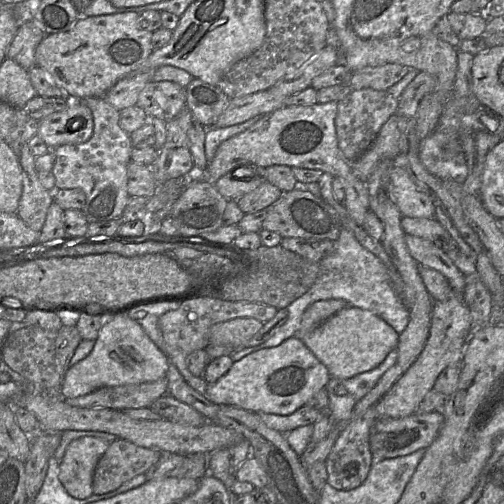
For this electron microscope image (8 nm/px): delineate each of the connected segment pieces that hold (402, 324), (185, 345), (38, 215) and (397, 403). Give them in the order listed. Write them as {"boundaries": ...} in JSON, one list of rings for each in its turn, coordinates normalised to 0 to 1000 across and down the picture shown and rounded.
{"boundaries":[[[[679,450],[675,466],[661,484],[661,496],[633,522],[635,546],[619,569],[597,589],[567,609],[569,637],[526,679],[470,692],[458,704],[464,718],[506,696],[540,690],[556,685],[567,673],[587,665],[595,651],[603,617],[623,599],[649,593],[685,595],[690,607],[732,615],[764,635],[796,665],[812,641],[812,615],[800,599],[798,587],[788,581],[768,530],[732,496],[724,494],[702,470],[700,462]]],[[[401,587],[371,595],[357,603],[349,615],[323,623],[313,637],[321,661],[321,696],[335,718],[349,728],[367,758],[399,782],[409,782],[413,760],[401,746],[381,744],[369,722],[371,708],[393,692],[409,690],[415,685],[415,659],[421,647],[478,629],[502,629],[520,641],[532,639],[550,621],[544,607],[502,599],[466,599],[462,595],[427,595],[413,587]]],[[[28,280],[18,290],[34,310],[44,337],[44,381],[32,427],[60,454],[79,460],[93,417],[107,401],[105,381],[81,369],[69,335],[71,312],[62,304],[56,284]]],[[[903,585],[883,599],[859,599],[851,663],[839,694],[810,736],[748,800],[752,829],[796,829],[823,819],[835,796],[859,772],[873,740],[891,724],[919,712],[921,692],[937,655],[933,617],[915,585]]]]}

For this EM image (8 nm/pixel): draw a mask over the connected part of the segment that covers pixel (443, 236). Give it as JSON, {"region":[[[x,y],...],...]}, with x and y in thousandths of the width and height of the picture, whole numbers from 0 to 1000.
{"region":[[[798,431],[796,448],[806,466],[831,470],[867,486],[881,500],[905,492],[905,480],[865,435]]]}

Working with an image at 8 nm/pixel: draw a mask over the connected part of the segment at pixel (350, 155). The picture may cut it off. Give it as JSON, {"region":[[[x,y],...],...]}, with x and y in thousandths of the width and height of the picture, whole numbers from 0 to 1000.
{"region":[[[720,175],[696,183],[671,202],[665,236],[671,292],[692,319],[712,313],[740,284],[764,242],[784,226],[790,196],[768,179]]]}

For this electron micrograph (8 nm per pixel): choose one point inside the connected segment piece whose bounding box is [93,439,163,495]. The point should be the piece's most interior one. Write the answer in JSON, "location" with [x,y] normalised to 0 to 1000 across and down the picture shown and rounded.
{"location":[246,913]}

